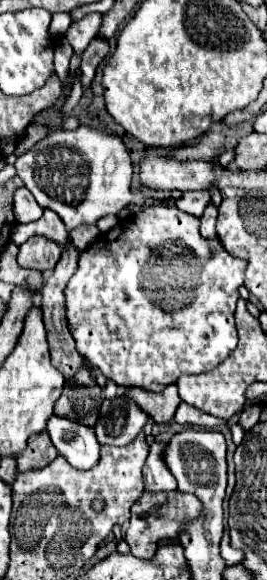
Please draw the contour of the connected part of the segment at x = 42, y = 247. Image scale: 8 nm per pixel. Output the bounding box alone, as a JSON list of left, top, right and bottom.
[18,237,60,271]

